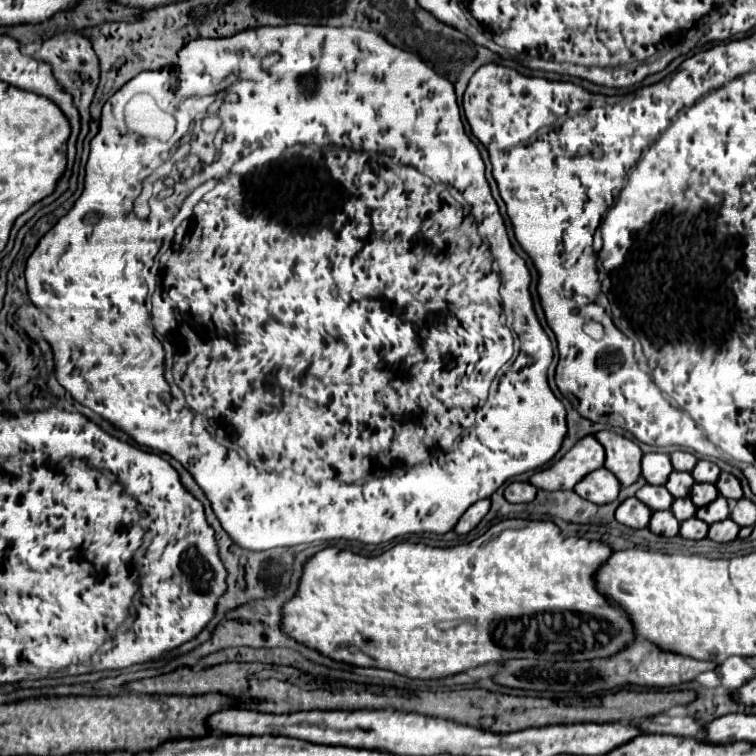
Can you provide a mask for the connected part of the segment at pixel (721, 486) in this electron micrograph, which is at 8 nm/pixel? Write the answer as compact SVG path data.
M722 472L718 482L716 482L716 488L718 492L726 498L726 496L740 496L742 498L742 488L740 488L740 482L736 476L728 474L728 472Z

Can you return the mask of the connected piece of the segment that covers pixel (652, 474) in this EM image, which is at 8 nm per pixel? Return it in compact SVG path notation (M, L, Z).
M644 454L642 458L642 476L648 484L666 484L672 470L672 462L666 454Z

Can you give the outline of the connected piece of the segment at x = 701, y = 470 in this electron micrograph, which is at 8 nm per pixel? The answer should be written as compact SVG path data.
M698 460L698 464L694 466L694 470L690 474L694 476L696 482L712 482L714 484L720 474L720 468L710 460Z

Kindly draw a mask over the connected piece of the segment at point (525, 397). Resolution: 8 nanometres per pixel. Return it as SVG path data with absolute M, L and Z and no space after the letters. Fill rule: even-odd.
M288 24L288 26L274 26L274 28L268 28L268 26L264 26L264 28L254 28L254 30L244 30L244 32L240 32L240 34L234 34L234 36L230 36L230 38L218 38L218 40L214 40L214 38L198 38L198 40L192 40L192 42L188 42L188 46L184 46L184 48L182 48L182 50L180 50L180 58L178 58L178 62L176 62L176 64L174 64L174 66L172 66L172 68L162 68L162 70L156 70L156 72L140 72L140 74L138 74L138 76L136 76L136 78L132 78L132 82L126 82L126 84L124 84L124 86L122 86L122 88L120 88L120 90L118 90L118 92L116 92L116 94L114 94L114 96L112 96L112 98L108 98L108 102L106 102L106 104L104 104L104 110L102 110L102 118L100 118L100 130L98 130L98 134L96 134L96 136L94 136L94 138L92 138L92 142L90 142L90 158L88 158L88 164L86 164L86 178L84 178L84 192L82 192L82 196L80 196L80 198L78 198L78 200L76 200L76 202L74 202L74 206L72 206L72 210L70 210L70 212L68 212L68 214L66 214L66 216L62 216L62 218L60 218L60 220L58 220L58 224L56 224L56 226L54 226L54 228L52 228L52 230L48 230L48 232L46 232L46 234L44 234L44 236L42 236L42 238L40 238L40 242L38 242L38 246L36 246L36 250L34 250L34 252L32 252L32 256L30 256L30 258L28 258L28 262L26 262L26 284L28 284L28 296L30 296L30 300L32 300L32 302L34 302L34 304L36 304L36 306L38 306L38 310L40 310L40 314L38 314L38 328L40 328L40 332L42 332L42 336L44 336L44 338L46 338L46 340L48 340L48 342L50 342L50 346L52 346L52 352L54 352L54 360L56 360L56 378L58 378L58 382L60 382L60 384L62 384L62 386L64 386L64 388L66 388L66 390L68 390L68 392L70 392L70 394L72 394L72 398L74 398L74 400L76 400L76 402L82 402L82 404L84 404L84 402L86 402L86 406L90 406L90 408L92 408L92 412L96 412L96 414L100 414L100 416L102 416L102 418L104 418L104 420L108 420L108 422L110 422L110 424L112 424L112 426L114 426L114 428L118 428L118 430L122 430L122 432L124 432L124 434L128 434L128 436L130 436L130 438L134 438L134 440L136 440L136 442L138 442L138 444L142 444L142 446L148 446L148 448L154 448L154 450L160 450L160 452L166 452L166 454L170 454L170 456L172 456L172 458L176 458L176 460L178 460L178 462L180 462L180 464L182 464L182 466L184 466L184 468L186 468L186 470L188 470L188 472L190 472L190 474L192 474L192 476L194 476L194 480L196 480L196 482L198 482L198 486L200 486L200 488L202 488L202 490L204 490L204 494L206 494L206 498L208 498L208 500L210 500L210 504L212 504L212 510L214 510L214 514L216 514L216 518L218 518L218 520L220 520L220 524L222 524L222 526L224 526L224 530L226 530L226 532L228 532L228 534L230 534L230 538L232 538L232 540L234 540L234 542L236 542L236 544L238 544L238 546L242 546L242 548L248 548L248 550L270 550L270 548L278 548L278 546L296 546L296 544L310 544L310 542L318 542L318 540L336 540L336 538L344 538L344 540L358 540L358 542L364 542L364 544L380 544L380 542L388 542L388 540L392 540L392 538L396 538L396 536L402 536L402 534L416 534L416 532L434 532L434 534L444 534L444 532L450 532L450 530L454 530L454 526L456 526L456 522L458 522L458 520L460 520L460 516L462 516L462 514L464 514L464 512L466 512L466 510L468 510L468 508L470 508L470 506L472 506L472 504L474 504L474 502L478 502L478 500L482 500L482 498L490 498L490 494L492 494L492 492L496 492L496 490L498 490L498 488L500 488L500 486L502 486L502 484L504 484L504 482L506 482L506 480L508 480L508 478L512 478L512 476L518 476L518 474L522 474L522 472L528 472L528 470L536 470L536 468L540 468L540 466L544 466L544 464L546 464L546 462L550 462L550 460L552 460L552 458L554 458L554 454L556 454L556 452L558 452L558 450L560 450L560 446L562 446L562 440L564 440L564 436L566 436L566 410L564 410L564 406L562 406L562 402L560 402L560 400L556 400L556 396L554 396L554 394L552 394L552 390L550 390L550 386L548 386L548 378L546 378L546 376L548 376L548 366L550 366L550 362L552 362L552 356L554 356L554 354L552 354L552 346L550 346L550 338L548 338L548 336L546 336L546 332L544 332L544 330L542 330L542 326L540 326L540 322L538 322L538 318L536 318L536 314L534 314L534 308L532 308L532 298L530 298L530 290L528 290L528 288L530 288L530 272L528 272L528 268L526 268L526 264L524 264L524 260L522 260L522 258L520 258L520 256L518 256L518 254L516 254L516 252L514 252L514 250L512 250L512 244L510 244L510 240L508 240L508 236L506 236L506 228L504 228L504 220L502 220L502 216L500 216L500 212L499 212L499 208L498 208L498 204L496 204L496 202L494 202L494 198L492 198L492 194L490 194L490 186L488 186L488 182L486 182L486 178L484 178L484 162L482 162L482 158L480 158L480 152L478 152L478 148L476 148L476 144L474 144L474 142L472 142L472 140L470 140L470 138L468 138L468 136L466 136L466 132L464 132L464 124L462 124L462 118L460 118L460 108L458 108L458 104L456 104L456 94L454 94L454 86L452 86L452 82L448 82L448 80L446 80L446 78L444 78L444 76L440 76L440 74L436 74L436 72L434 72L434 70L432 70L432 68L428 68L428 66L426 66L426 64L424 64L424 62L422 62L422 60L420 60L420 58L416 58L416 54L412 54L412 52L406 52L406 50L400 50L400 48L396 48L396 46L392 46L392 44L388 44L388 42L386 42L386 40L384 40L384 38L382 38L382 36L380 36L380 34L376 34L376 32L366 32L366 30L360 30L360 28L328 28L328 26L302 26L302 24ZM270 50L272 50L272 52L278 52L278 54L280 54L280 56L282 56L282 60L280 60L280 62L278 62L278 64L274 64L274 66L272 66L272 68L268 68L268 70L262 70L262 68L260 68L260 60L262 60L262 58L264 58L264 56L266 56L266 54L270 54ZM170 72L174 72L174 74L178 74L178 78L180 78L180 86L178 86L178 90L172 90L172 86L170 86L170 80L168 80L168 74L170 74ZM138 92L148 92L148 94L152 94L152 96L154 96L154 98L156 98L156 102L158 102L158 106L162 106L162 108L164 108L164 110L170 110L170 112L174 112L174 110L176 110L176 106L178 106L178 118L182 118L182 120L180 120L180 126L188 126L188 132L186 132L186 133L189 133L189 131L190 131L190 129L191 129L191 126L192 126L192 123L193 123L193 122L194 122L194 117L201 117L201 116L203 116L203 117L205 117L205 116L206 116L206 115L207 115L207 114L206 114L206 112L207 112L207 106L208 106L208 101L207 101L207 98L206 98L206 97L199 97L199 96L206 96L206 94L214 94L214 95L210 95L210 96L209 96L209 115L212 115L212 114L217 114L217 113L218 113L218 112L219 112L219 109L220 109L220 110L221 110L221 111L220 111L220 117L222 117L222 129L223 129L223 130L224 130L224 131L226 131L226 137L225 137L225 139L224 139L224 142L223 142L223 144L224 144L224 146L221 146L221 148L222 148L222 152L224 152L224 154L226 154L226 158L228 158L228 154L230 154L230 156L232 156L232 166L228 166L228 172L226 172L226 174L227 174L227 173L229 173L229 172L231 172L231 170L232 170L232 169L233 169L233 173L235 173L235 174L239 174L239 175L241 175L241 176L242 176L242 177L245 177L245 176L246 176L246 177L247 177L247 176L249 176L249 175L252 175L252 174L253 174L253 173L254 173L254 178L250 178L250 180L252 180L252 182L246 182L246 184L234 184L234 186L236 186L236 190L234 190L234 192L242 192L242 196L228 196L228 194L226 194L226 196L224 196L224 192L222 192L222 188L220 188L220 186L218 186L218 188L214 188L214 190L212 190L212 192L210 192L210 194L208 194L208 196L204 196L204 195L205 195L205 194L206 194L206 193L207 193L207 192L209 192L209 191L210 191L210 190L211 190L211 189L212 189L212 188L213 188L213 183L211 183L211 182L209 182L209 181L208 181L208 182L206 182L206 181L207 181L207 180L210 180L210 179L213 179L213 178L216 178L216 174L218 174L218 170L214 170L214 168L210 168L210 166L202 166L202 163L200 163L200 164L199 164L199 165L197 165L197 166L196 166L196 167L195 167L195 168L194 168L194 169L192 169L192 170L191 170L191 171L190 171L190 174L188 174L188 176L186 176L186 178L180 178L180 180L178 180L178 182L182 182L182 184L178 184L178 185L177 185L177 187L176 187L176 189L175 189L175 190L174 190L174 192L172 192L172 194L170 194L170 196L166 196L166 198L162 198L162 200L160 200L160 198L158 198L158 196L152 196L152 200L150 200L150 206L152 206L152 210L150 210L150 216L148 216L148 218L138 218L138 216L136 216L136 214L134 214L134 212L132 212L132 206L134 206L134 200L136 200L136 198L138 198L138 196L140 196L140 190L142 190L142 180L144 180L144 178L146 178L146 176L148 176L148 174L150 174L150 172L154 172L154 170L156 170L156 168L158 168L158 166L160 166L160 164L162 164L162 160L160 160L160 152L162 152L162 142L158 142L158 140L152 140L152 138L146 138L146 140L142 140L142 138L140 138L140 136L136 136L136 134L134 134L134 132L126 132L126 134L122 134L122 126L124 126L124 120L122 120L122 108L124 108L124 104L126 104L126 102L128 102L128 100L130 100L130 98L132 98L132 96L134 96L134 94L138 94ZM229 93L238 93L238 100L236 100L236 101L235 101L235 102L229 102L229 101L227 101L227 100L226 100L226 99L225 99L225 97L226 97L226 96L227 96L227 95L228 95L228 94L229 94ZM290 154L294 154L294 156L298 156L298 158L299 158L299 157L302 157L302 158L304 158L304 163L305 163L305 166L306 166L306 167L307 167L307 168L304 168L304 166L302 166L302 168L292 168L292 156L290 156ZM332 218L334 218L334 220L336 220L336 218L338 218L338 220L340 220L340 218L344 218L344 220L346 220L346 222L342 222L342 226L338 226L338 232L336 232L336 222L334 222L334 228L332 228L332 224L330 224L330 220L332 220ZM166 235L174 235L174 238L172 238L172 244L170 244L170 248L168 248L168 250L166 250L166 252L164 252L164 254L162 254L162 256L160 256L160 282L158 282L158 284L156 284L156 290L154 290L154 294L152 294L152 320L150 320L150 312L148 312L148 308L146 308L146 298L148 298L148 286L146 286L146 276L148 276L148 272L150 272L150 268L152 268L152 262L154 262L154 258L156 258L156 254L158 254L158 250L160 250L160 248L162 248L162 244L164 244L164 238L166 238ZM154 330L156 330L156 332L158 332L158 334L162 334L162 336L164 336L164 338L166 338L166 340L168 340L168 342L170 342L170 344L172 344L172 348L174 348L174 368L172 368L172 374L174 374L174 382L176 382L176 384L178 384L178 388L180 388L180 390L182 390L182 392L184 392L184 400L178 400L178 398L176 398L176 396L172 396L172 394L170 394L170 392L168 392L168 391L169 391L169 390L170 390L170 386L169 386L169 384L168 384L168 380L166 380L166 364L165 364L165 350L164 350L164 347L163 347L163 346L162 346L162 344L160 344L160 340L158 340L158 338L156 338L156 336L154 336ZM512 335L513 335L513 337L514 337L514 339L515 339L515 345L516 345L516 346L515 346L515 354L514 354L514 357L515 357L515 359L514 359L514 361L513 361L513 362L512 362L512 366L508 366L508 370L504 370L504 374L502 374L502 376L500 376L500 378L498 378L498 382L496 382L496 388L492 388L492 386L494 386L494 384L492 384L492 380L494 380L494 378L496 378L496 372L498 372L498 370L500 370L500 368L502 368L502 366L504 366L504 364L506 364L506 360L510 360L510 358L512 358L512 352L514 352L514 348L512 348L512 344L514 344L514 342L512 342Z

